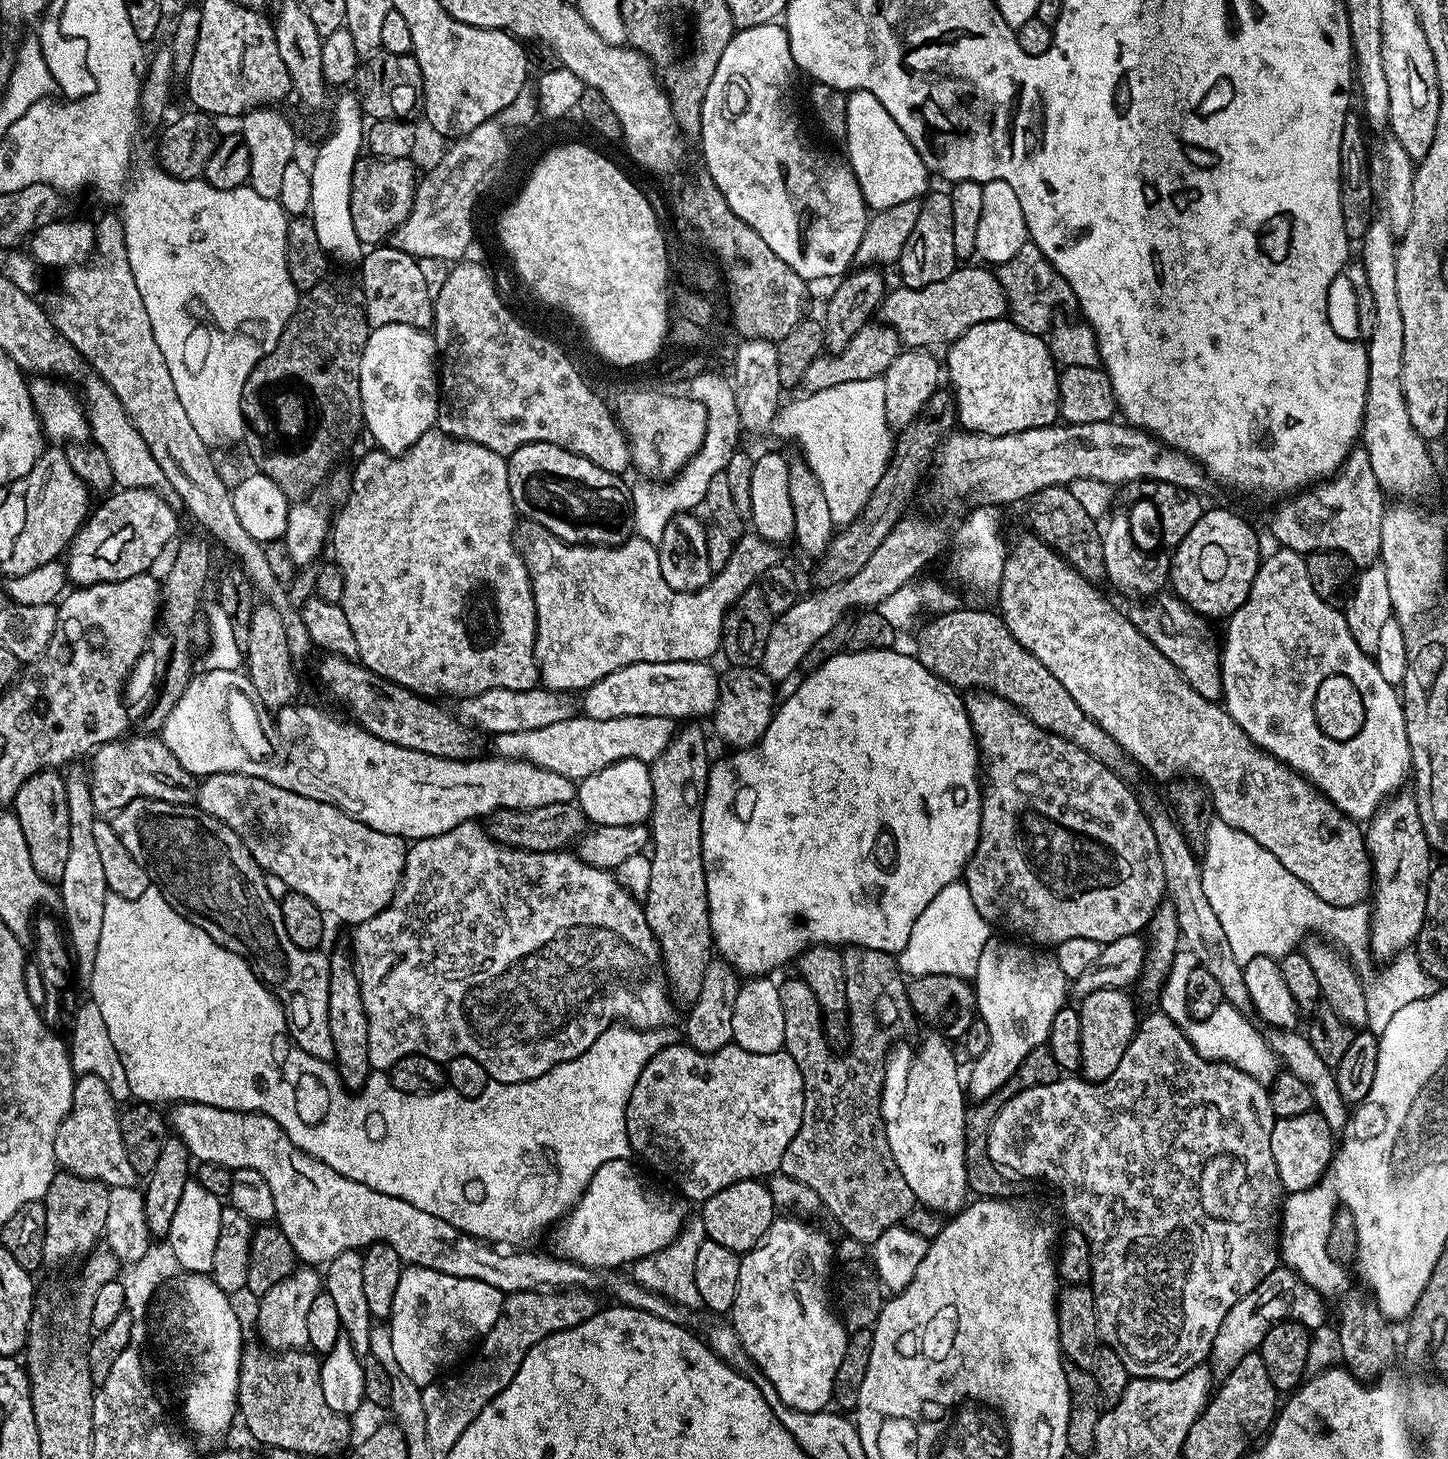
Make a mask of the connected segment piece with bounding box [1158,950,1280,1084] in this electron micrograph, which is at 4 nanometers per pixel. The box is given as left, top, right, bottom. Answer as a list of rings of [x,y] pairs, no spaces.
[[[1189,950],[1177,951],[1172,968],[1164,979],[1164,987],[1158,993],[1158,999],[1160,999],[1159,1011],[1165,1012],[1173,1022],[1183,1026],[1185,1036],[1188,1037],[1188,1041],[1192,1043],[1194,1050],[1202,1058],[1214,1060],[1217,1063],[1232,1064],[1263,1084],[1271,1083],[1273,1077],[1277,1076],[1280,1071],[1279,1060],[1270,1050],[1267,1037],[1262,1032],[1258,1032],[1241,1009],[1225,1002],[1220,1004],[1214,1014],[1210,1014],[1210,1018],[1205,1020],[1190,1019],[1184,980],[1190,978],[1190,970],[1197,967],[1193,952]]]

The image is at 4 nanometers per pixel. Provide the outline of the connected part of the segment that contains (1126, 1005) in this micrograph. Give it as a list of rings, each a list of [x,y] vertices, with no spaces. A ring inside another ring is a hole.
[[[1107,988],[1094,990],[1094,994],[1086,994],[1079,1001],[1078,1011],[1082,1022],[1082,1062],[1079,1071],[1083,1079],[1089,1082],[1110,1078],[1110,1074],[1118,1070],[1122,1054],[1126,1054],[1132,1037],[1136,1035],[1138,1015],[1128,994],[1122,988]]]

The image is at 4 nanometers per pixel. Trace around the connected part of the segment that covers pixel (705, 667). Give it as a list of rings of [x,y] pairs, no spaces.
[[[703,660],[638,662],[622,666],[622,670],[614,670],[606,674],[606,678],[583,689],[583,715],[599,720],[627,716],[671,716],[677,722],[685,718],[700,718],[696,716],[711,717],[720,693],[720,676],[712,666]]]

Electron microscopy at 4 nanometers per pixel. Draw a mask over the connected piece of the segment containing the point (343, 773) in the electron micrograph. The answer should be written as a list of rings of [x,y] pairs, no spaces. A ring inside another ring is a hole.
[[[200,670],[193,675],[190,683],[186,686],[186,690],[182,694],[182,698],[178,698],[178,702],[174,706],[174,710],[170,710],[170,714],[166,718],[162,729],[162,739],[168,748],[169,754],[178,761],[185,770],[194,778],[203,778],[205,776],[213,776],[219,772],[241,772],[243,776],[253,776],[254,778],[262,778],[266,782],[274,782],[274,786],[282,786],[282,790],[290,790],[294,794],[302,794],[302,798],[314,798],[318,802],[326,802],[334,805],[339,812],[345,812],[350,818],[357,819],[366,826],[370,826],[379,832],[386,834],[394,834],[399,836],[405,842],[415,842],[425,840],[431,836],[438,834],[446,834],[446,830],[454,830],[454,826],[466,824],[475,821],[476,816],[487,818],[494,812],[499,812],[501,808],[509,808],[510,810],[530,810],[538,806],[554,806],[554,802],[573,803],[576,799],[576,788],[573,781],[567,780],[564,776],[554,774],[545,768],[537,768],[536,765],[526,762],[525,760],[506,760],[503,758],[491,758],[492,760],[478,760],[479,758],[465,758],[462,760],[451,760],[446,757],[435,757],[433,754],[426,754],[418,750],[407,749],[404,746],[392,745],[390,742],[382,741],[372,736],[364,728],[357,726],[355,723],[343,724],[340,720],[335,720],[328,712],[323,712],[320,708],[308,704],[300,712],[300,728],[296,724],[292,724],[292,719],[296,716],[296,708],[289,706],[279,709],[278,716],[281,716],[280,724],[284,729],[280,732],[280,740],[288,747],[288,756],[284,752],[280,752],[280,748],[276,745],[276,724],[272,720],[256,720],[252,724],[252,732],[256,735],[256,740],[265,748],[265,752],[256,752],[251,756],[248,753],[248,716],[244,712],[240,712],[240,708],[244,708],[248,704],[249,697],[247,695],[239,696],[236,691],[251,693],[252,684],[248,680],[247,675],[243,671],[237,670]]]

